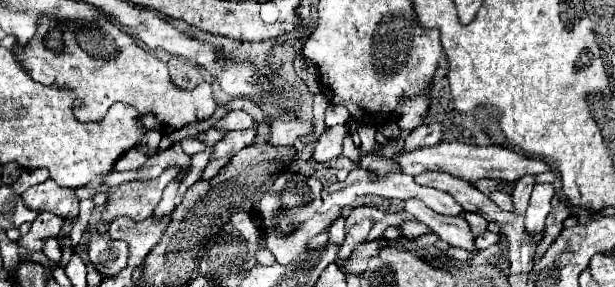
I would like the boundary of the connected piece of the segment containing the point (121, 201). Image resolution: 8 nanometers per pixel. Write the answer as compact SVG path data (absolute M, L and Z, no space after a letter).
M168 168L156 180L148 182L124 182L108 192L108 206L102 212L104 222L112 222L118 216L132 216L136 222L152 216L160 202L164 186L182 174L178 168Z

